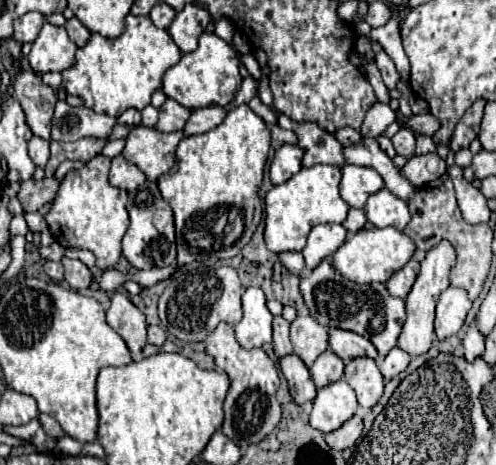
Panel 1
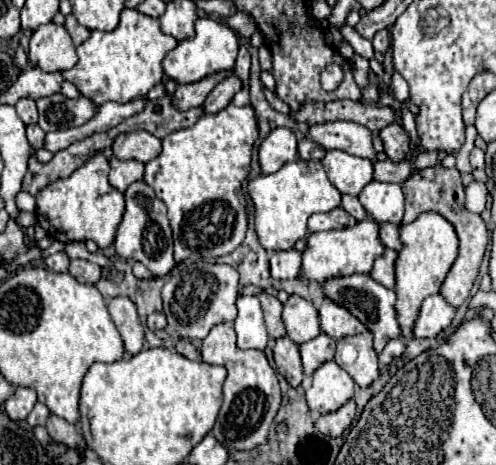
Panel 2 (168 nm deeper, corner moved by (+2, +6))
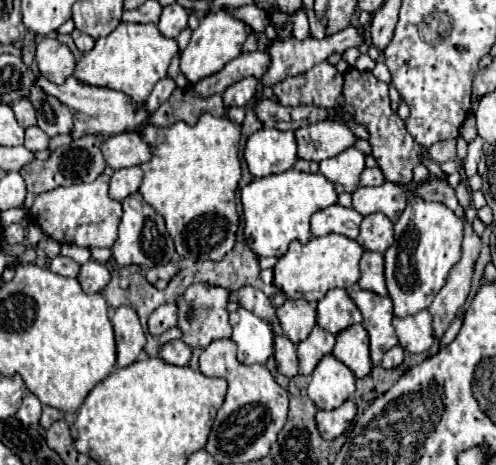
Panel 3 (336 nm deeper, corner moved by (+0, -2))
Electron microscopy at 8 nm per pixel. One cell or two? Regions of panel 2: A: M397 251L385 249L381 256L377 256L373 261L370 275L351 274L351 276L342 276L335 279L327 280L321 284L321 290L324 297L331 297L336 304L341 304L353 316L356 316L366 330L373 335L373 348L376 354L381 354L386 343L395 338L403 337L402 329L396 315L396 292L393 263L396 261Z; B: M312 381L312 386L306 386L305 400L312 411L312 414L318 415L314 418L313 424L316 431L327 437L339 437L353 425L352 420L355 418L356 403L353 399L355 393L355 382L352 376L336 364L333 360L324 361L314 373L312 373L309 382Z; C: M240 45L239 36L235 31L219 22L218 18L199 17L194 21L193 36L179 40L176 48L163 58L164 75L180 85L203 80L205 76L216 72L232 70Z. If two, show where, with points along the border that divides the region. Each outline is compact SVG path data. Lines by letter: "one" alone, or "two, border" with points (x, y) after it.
A: two, border (369, 275), (377, 282), (394, 290)
B: two, border (352, 399), (348, 399), (333, 411), (318, 415)
C: one

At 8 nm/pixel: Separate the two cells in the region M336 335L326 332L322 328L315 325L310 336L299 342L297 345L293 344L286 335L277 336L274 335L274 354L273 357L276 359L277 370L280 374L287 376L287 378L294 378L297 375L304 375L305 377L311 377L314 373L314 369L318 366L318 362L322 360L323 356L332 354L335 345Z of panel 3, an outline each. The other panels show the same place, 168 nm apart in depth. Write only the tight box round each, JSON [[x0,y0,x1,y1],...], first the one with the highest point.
[[297,325,336,377],[274,335,299,378]]

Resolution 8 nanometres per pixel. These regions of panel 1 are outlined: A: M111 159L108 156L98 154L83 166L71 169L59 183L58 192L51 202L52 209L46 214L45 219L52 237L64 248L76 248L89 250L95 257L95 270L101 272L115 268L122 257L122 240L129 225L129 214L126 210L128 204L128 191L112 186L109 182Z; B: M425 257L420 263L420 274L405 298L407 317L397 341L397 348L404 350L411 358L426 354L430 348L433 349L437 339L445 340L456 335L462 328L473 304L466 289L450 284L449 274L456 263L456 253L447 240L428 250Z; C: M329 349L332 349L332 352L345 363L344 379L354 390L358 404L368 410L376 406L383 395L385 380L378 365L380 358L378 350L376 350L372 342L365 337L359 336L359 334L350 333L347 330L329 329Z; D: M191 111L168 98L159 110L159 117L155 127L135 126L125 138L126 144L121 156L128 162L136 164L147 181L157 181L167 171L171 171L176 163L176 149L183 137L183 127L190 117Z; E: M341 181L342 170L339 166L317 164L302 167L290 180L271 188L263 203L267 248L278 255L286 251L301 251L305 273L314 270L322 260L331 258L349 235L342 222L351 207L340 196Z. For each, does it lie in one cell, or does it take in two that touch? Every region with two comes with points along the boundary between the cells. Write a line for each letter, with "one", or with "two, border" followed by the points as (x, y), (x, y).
A: one
B: two, border (450, 284), (439, 296), (435, 306), (434, 330), (436, 339)
C: two, border (377, 361), (362, 356), (345, 363)
D: two, border (154, 127), (164, 132), (182, 131)
E: two, border (341, 224), (334, 222), (319, 223), (307, 234), (306, 242), (300, 250)

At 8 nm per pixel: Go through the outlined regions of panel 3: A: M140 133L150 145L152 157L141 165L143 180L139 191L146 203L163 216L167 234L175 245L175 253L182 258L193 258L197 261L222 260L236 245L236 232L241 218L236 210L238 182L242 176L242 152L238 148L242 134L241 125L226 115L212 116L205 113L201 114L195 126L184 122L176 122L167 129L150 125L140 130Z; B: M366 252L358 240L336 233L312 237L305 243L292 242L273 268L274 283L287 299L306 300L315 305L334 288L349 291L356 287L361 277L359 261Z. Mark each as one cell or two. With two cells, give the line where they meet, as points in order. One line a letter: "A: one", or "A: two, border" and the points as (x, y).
A: one
B: one

